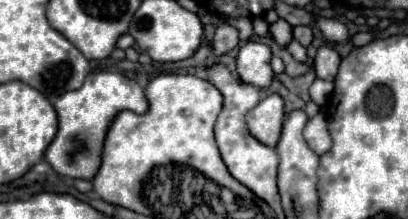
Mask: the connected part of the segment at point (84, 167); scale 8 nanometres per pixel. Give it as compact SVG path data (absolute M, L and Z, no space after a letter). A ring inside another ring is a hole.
M100 71L90 73L80 89L60 95L54 101L54 109L58 113L58 133L46 149L46 161L58 175L92 179L100 167L102 141L114 115L124 109L144 113L148 109L148 101L144 89L134 79L122 73Z

